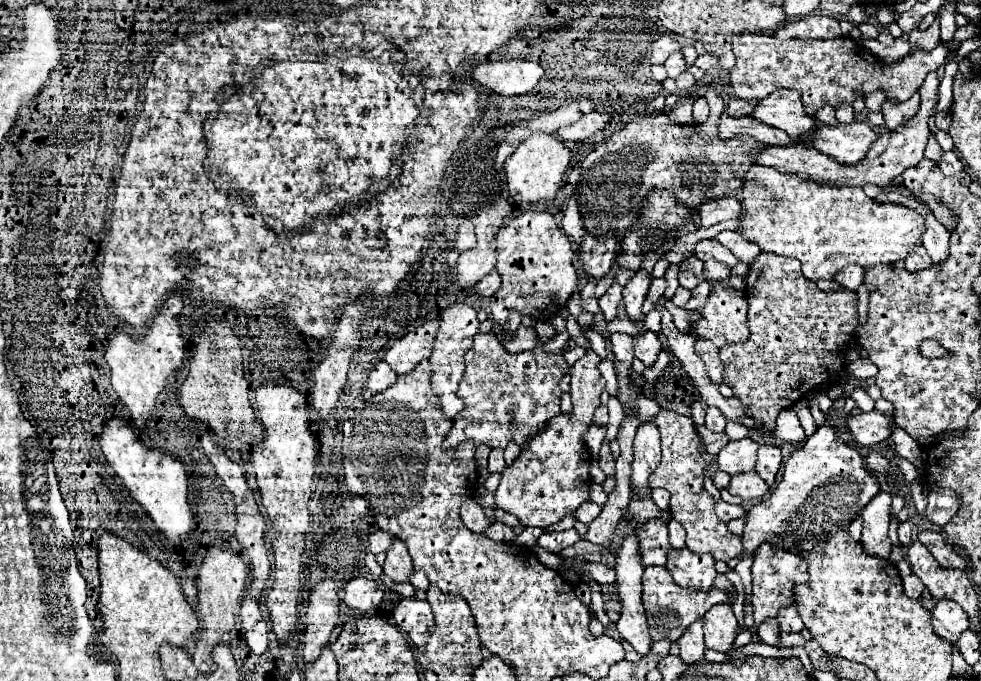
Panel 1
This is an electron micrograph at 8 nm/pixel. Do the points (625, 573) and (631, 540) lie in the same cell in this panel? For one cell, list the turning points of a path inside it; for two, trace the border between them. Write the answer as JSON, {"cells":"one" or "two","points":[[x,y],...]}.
{"cells":"one","points":[[624,557]]}

